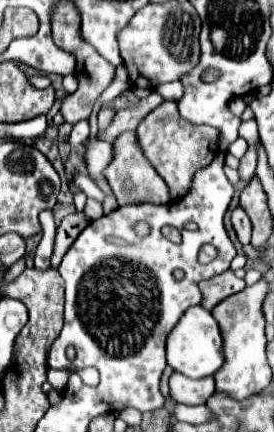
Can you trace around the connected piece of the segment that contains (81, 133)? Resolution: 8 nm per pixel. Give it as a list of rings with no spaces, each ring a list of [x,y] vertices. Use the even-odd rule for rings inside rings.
[[[88,121],[76,123],[74,129],[72,129],[72,133],[70,133],[70,145],[72,145],[72,149],[82,151],[82,145],[88,141],[88,137],[90,137],[90,125],[88,125]]]

